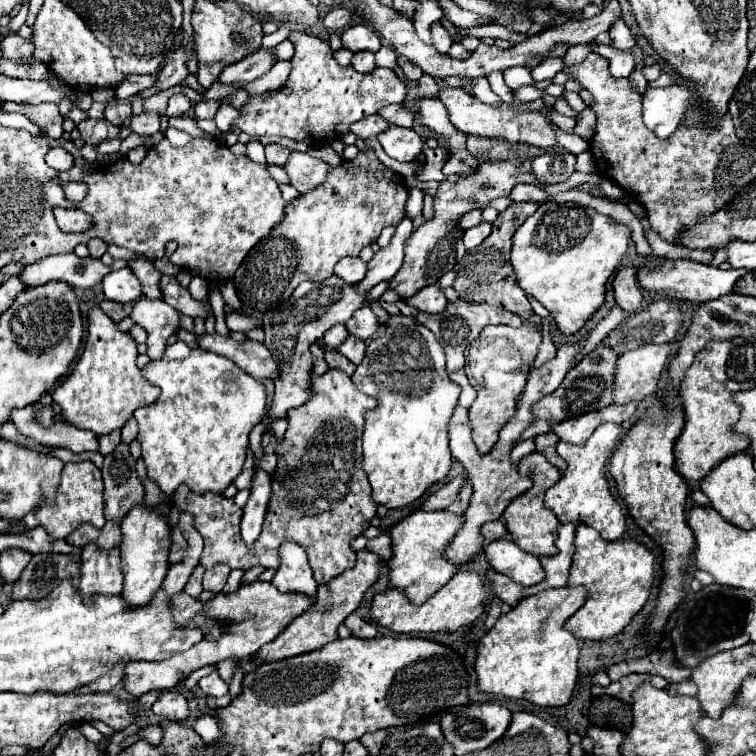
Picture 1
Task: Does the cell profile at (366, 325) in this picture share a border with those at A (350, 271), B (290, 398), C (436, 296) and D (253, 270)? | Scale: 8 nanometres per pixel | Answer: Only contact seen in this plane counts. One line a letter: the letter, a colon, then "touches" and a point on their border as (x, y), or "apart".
A: apart
B: touches (353, 314)
C: apart
D: apart

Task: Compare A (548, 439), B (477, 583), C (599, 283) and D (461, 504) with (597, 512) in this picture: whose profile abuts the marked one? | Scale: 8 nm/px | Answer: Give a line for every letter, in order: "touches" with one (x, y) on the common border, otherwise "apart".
A: touches (561, 457)
B: apart
C: apart
D: apart

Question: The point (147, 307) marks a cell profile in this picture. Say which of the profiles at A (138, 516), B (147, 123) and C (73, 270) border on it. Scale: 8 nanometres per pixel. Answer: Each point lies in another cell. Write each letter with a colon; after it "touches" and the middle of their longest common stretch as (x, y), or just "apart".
A: apart
B: apart
C: apart

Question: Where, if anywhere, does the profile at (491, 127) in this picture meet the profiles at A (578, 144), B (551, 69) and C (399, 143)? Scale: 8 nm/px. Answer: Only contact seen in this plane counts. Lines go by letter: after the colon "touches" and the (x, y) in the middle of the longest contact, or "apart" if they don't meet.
A: touches (550, 125)
B: apart
C: apart

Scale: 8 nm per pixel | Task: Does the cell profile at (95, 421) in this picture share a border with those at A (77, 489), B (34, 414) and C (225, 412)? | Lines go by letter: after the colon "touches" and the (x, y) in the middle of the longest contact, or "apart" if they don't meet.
A: apart
B: touches (67, 422)
C: touches (153, 385)

